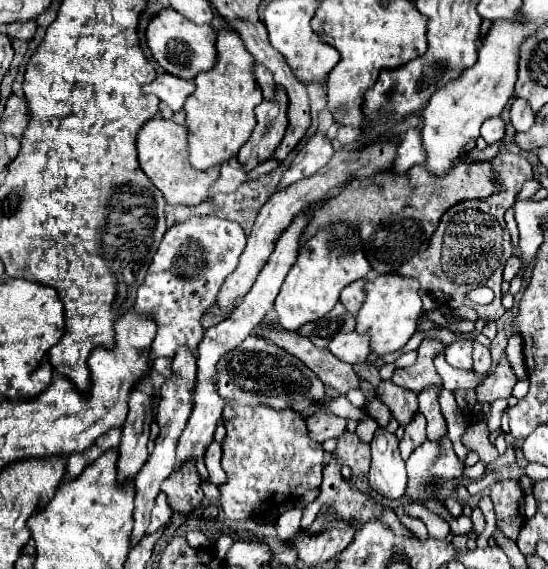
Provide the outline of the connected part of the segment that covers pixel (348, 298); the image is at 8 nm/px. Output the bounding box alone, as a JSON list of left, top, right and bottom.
[340,278,368,314]

